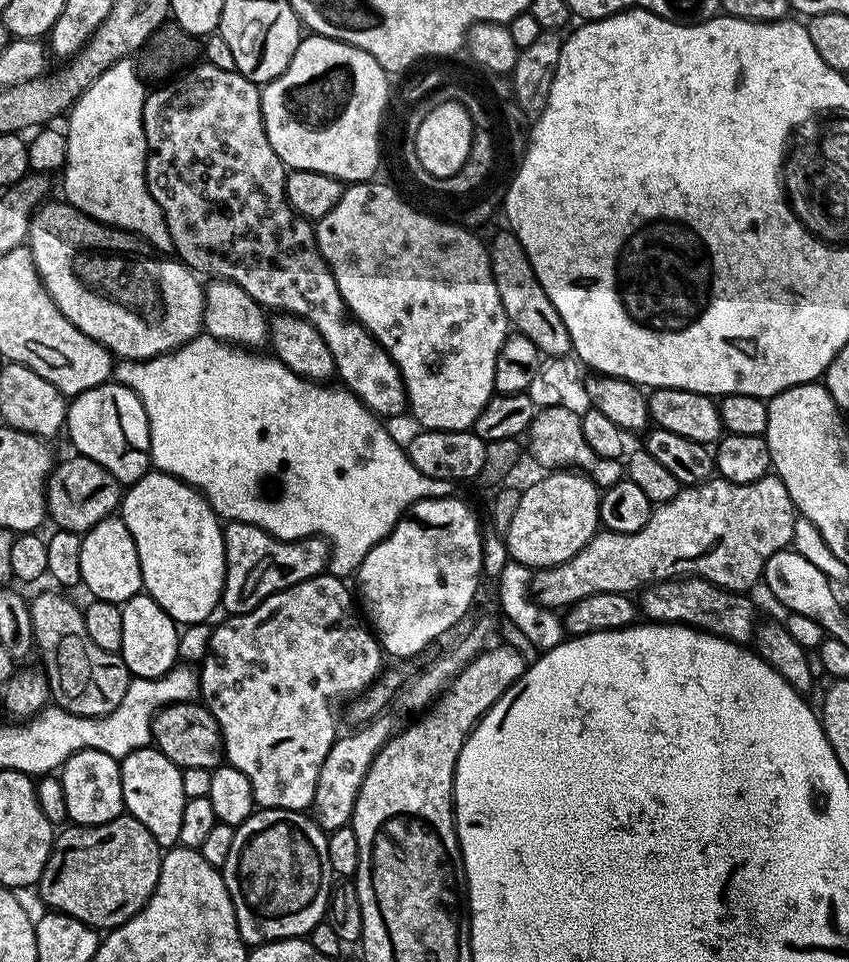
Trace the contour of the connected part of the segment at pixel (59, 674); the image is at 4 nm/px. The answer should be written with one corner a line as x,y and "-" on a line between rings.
59,591
40,592
30,600
30,618
39,663
48,674
51,699
75,716
105,716
122,702
130,673
119,654
102,650
86,634
81,605
67,600

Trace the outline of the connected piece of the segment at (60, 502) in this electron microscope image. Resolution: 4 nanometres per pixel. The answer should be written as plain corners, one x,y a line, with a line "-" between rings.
72,454
69,460
55,465
48,476
44,491
48,503
48,516
57,529
65,532
89,532
98,522
109,519
119,509
122,499
122,485
98,462
79,454

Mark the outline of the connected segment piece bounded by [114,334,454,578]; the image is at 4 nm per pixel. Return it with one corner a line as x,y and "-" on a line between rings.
201,334
195,336
188,344
183,344
181,348
175,348
174,351
164,356
156,356
152,360
120,360
115,365
114,376
119,383
138,394
146,410
146,418
150,426
152,464
159,471
185,480
186,483
198,489
207,498
208,505
215,510
221,521
237,520
253,524
272,536
277,536
279,540
302,541
308,536
318,536
327,540
330,545
330,572
333,576
351,577
356,567
362,562
362,558
366,558
366,554
370,554
370,550
374,550
374,546
378,546
378,542
382,542
382,538
386,538
390,530
394,530
394,526
404,517
405,512
419,500
427,500
430,496
453,495
453,481
435,480
422,474
422,470
418,470
418,466
410,462
401,441
399,444
384,429
385,421
377,413
369,410
353,392
343,386
328,388
332,386
302,378
271,354
260,357
260,354
255,351
225,344
224,341
216,340
213,336

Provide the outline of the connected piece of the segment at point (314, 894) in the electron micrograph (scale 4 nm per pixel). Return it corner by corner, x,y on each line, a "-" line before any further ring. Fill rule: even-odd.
260,808
259,810
253,811
252,816
246,818
246,822
235,825
235,830
234,842
230,846
230,854
226,858
222,871
224,881
228,887
228,893
232,899
232,905
234,906
234,914
238,922
240,937
243,938
245,945
259,946
269,944
272,940
295,940
297,938
307,937
314,930
314,926
325,919
328,910
330,890
334,883
334,873
330,866
330,854
328,853
328,837
324,829
319,828
315,819
304,812
282,810
281,808

